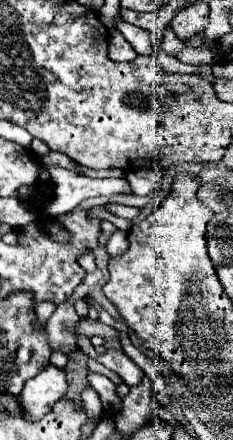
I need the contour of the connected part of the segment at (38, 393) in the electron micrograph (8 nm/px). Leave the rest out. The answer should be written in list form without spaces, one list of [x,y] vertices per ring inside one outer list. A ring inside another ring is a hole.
[[[47,366],[35,378],[27,380],[19,396],[19,404],[27,420],[29,422],[41,420],[41,416],[51,412],[53,404],[65,394],[65,390],[67,390],[65,372],[55,366]]]

